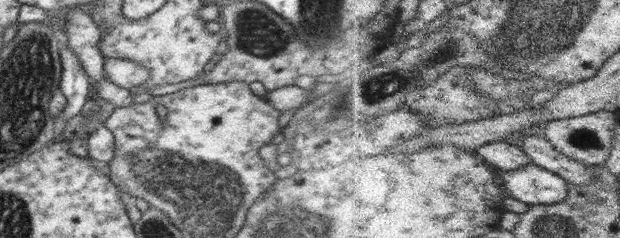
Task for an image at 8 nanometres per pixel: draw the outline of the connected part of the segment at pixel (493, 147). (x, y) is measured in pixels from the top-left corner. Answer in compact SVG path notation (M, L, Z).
M506 141L488 144L480 148L477 154L481 158L485 158L499 173L520 170L534 163L523 147L514 146Z

